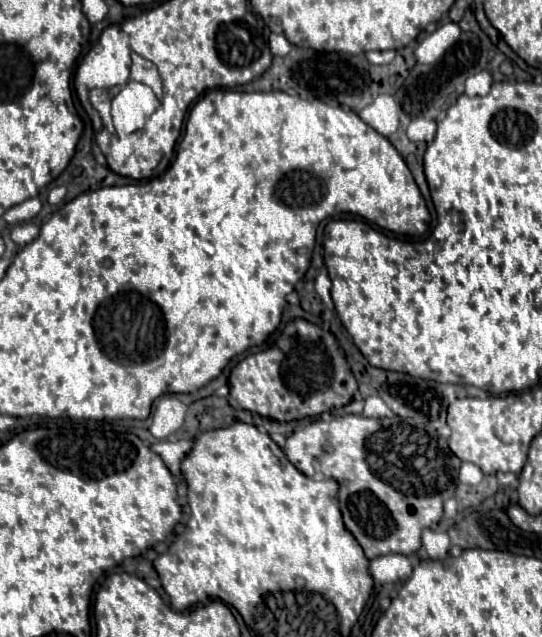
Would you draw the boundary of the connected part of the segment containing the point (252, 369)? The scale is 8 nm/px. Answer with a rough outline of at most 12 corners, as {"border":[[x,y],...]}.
{"border":[[292,320],[230,370],[228,400],[290,422],[346,406],[336,338]]}

